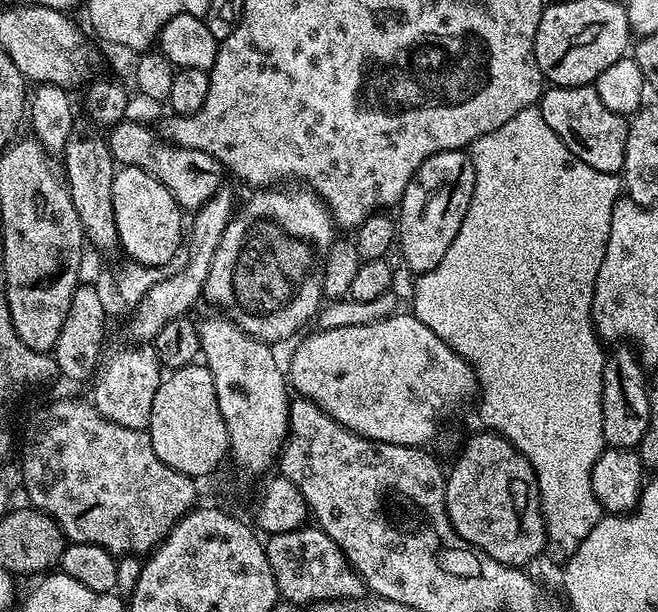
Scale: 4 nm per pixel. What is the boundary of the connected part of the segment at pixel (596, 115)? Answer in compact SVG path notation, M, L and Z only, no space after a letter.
M587 84L577 88L545 87L541 91L538 107L542 118L546 118L546 126L550 126L550 130L554 130L554 134L558 134L564 145L578 158L582 158L586 166L613 174L623 169L628 120L614 114L614 110L606 110L595 87Z

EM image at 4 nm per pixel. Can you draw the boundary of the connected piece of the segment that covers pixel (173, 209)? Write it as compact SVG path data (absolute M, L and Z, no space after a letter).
M121 167L113 179L113 208L120 248L129 261L148 264L150 267L158 267L170 262L174 250L179 248L182 243L182 237L186 232L186 220L180 217L182 215L180 205L170 194L170 190L166 190L166 186L162 186L162 182L158 182L158 178L146 174L146 170L141 168Z

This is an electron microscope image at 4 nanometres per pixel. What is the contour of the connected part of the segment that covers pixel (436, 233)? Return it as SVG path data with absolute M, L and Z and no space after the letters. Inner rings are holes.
M464 150L439 152L426 158L426 162L422 162L418 166L414 178L406 186L404 196L398 205L398 211L400 211L400 216L398 215L398 252L400 248L412 274L423 274L434 270L434 266L438 266L438 262L442 262L446 250L450 250L450 246L462 226L462 218L466 218L466 210L472 201L475 177L476 171L472 165L471 155Z

